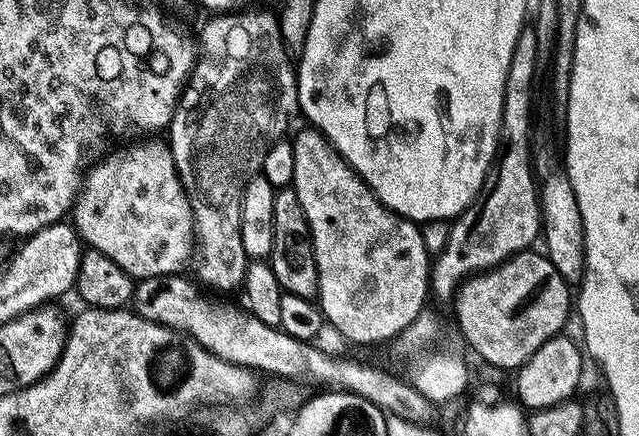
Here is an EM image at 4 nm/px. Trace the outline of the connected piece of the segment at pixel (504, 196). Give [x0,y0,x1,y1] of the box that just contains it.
[430,29,543,305]

